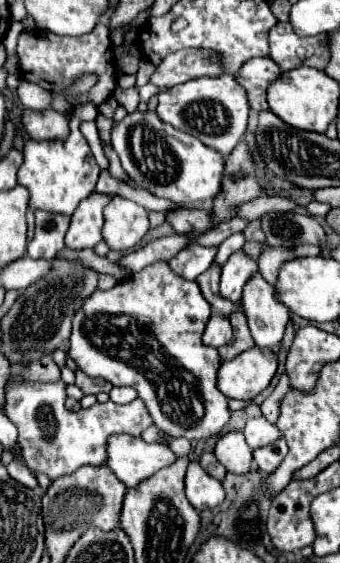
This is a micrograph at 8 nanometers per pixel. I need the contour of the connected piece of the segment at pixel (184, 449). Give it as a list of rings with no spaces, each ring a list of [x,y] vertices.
[[[169,437],[169,449],[175,453],[175,455],[185,455],[185,457],[189,457],[189,453],[191,453],[191,443],[187,441],[187,439],[173,439],[173,437]]]

